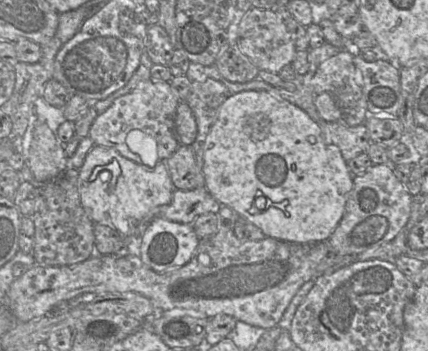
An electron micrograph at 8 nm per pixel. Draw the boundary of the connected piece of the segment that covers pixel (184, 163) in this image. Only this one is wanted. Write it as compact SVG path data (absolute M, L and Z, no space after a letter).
M180 145L169 158L161 161L166 164L175 189L193 190L205 186L203 172L198 172L190 146Z

